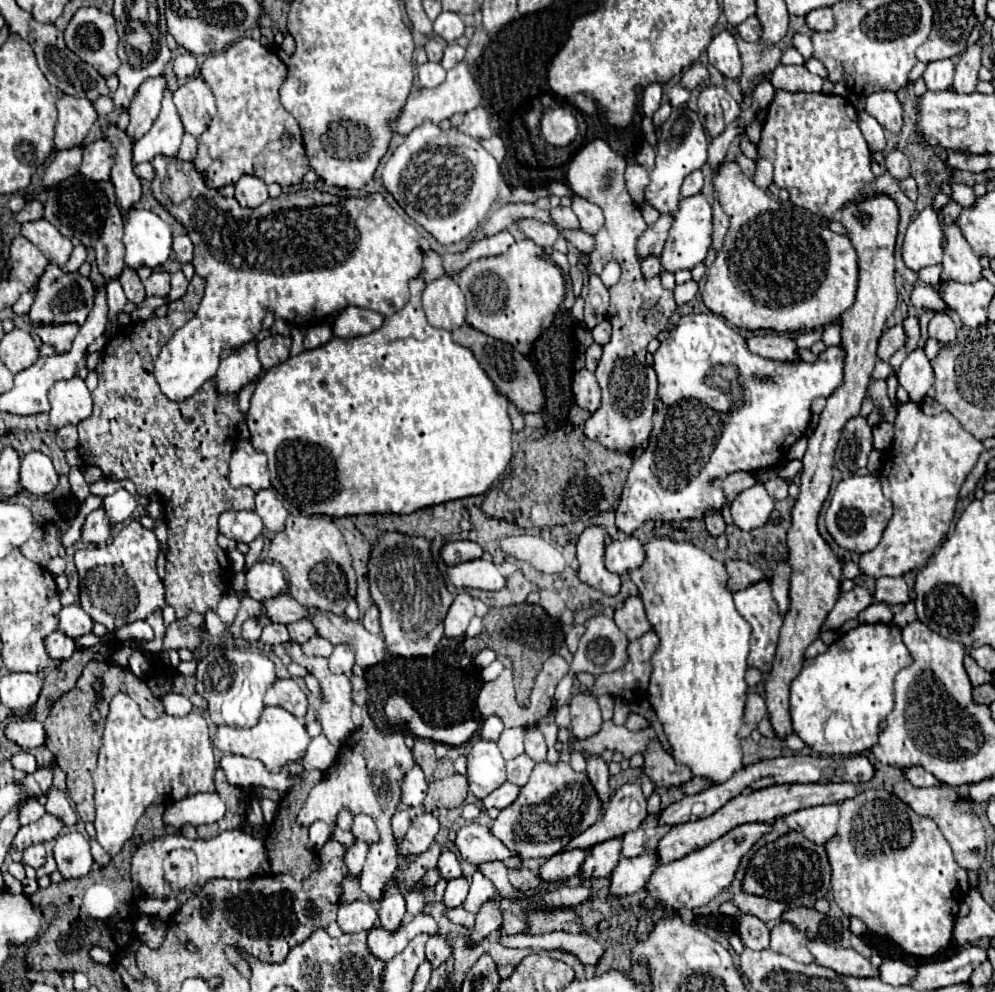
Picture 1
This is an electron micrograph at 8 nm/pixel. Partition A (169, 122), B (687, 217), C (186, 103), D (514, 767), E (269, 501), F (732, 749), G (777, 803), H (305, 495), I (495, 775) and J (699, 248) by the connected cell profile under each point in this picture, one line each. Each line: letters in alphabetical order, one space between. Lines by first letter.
A
B J
C
D
E
F
G
H
I

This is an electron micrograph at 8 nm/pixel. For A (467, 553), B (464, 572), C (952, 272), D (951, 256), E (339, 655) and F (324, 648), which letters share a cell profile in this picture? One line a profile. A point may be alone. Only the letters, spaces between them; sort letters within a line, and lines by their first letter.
A
B
C D
E
F

